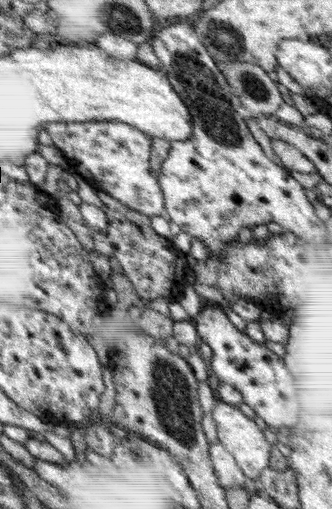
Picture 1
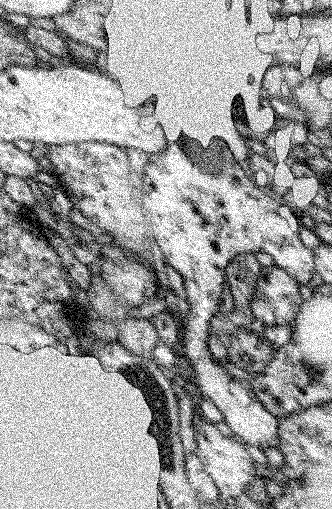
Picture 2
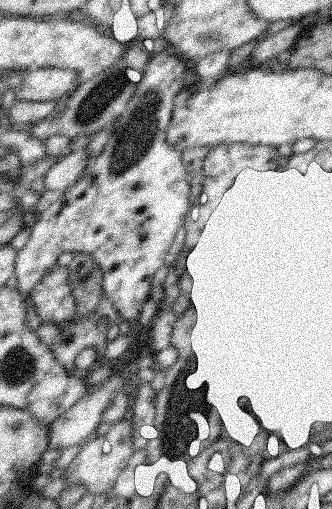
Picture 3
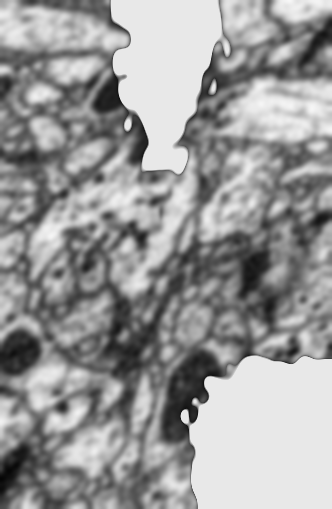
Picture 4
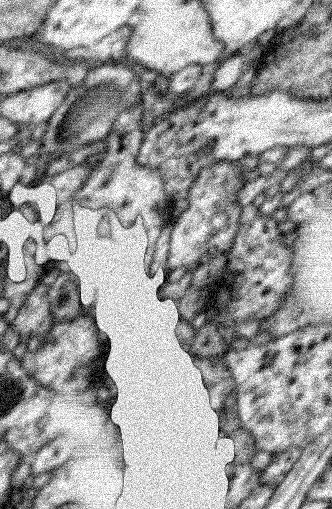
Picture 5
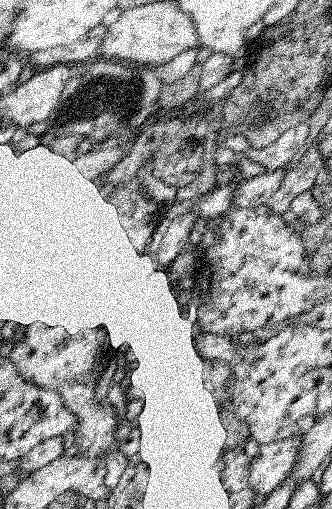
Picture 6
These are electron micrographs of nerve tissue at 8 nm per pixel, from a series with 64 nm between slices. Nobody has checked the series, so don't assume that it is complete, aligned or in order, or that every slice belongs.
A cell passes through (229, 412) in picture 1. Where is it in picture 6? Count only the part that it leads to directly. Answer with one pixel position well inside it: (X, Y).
(87, 475)

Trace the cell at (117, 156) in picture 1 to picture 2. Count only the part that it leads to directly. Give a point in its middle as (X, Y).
(94, 175)

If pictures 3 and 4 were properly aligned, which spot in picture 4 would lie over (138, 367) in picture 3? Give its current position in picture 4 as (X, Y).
(140, 358)

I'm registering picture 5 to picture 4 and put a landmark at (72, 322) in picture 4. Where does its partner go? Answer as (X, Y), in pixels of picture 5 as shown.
(54, 357)

